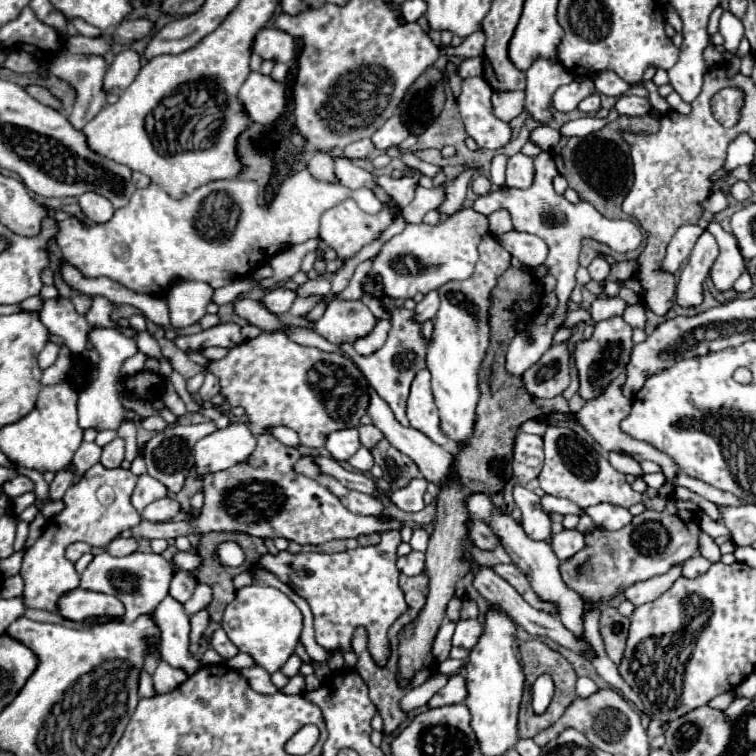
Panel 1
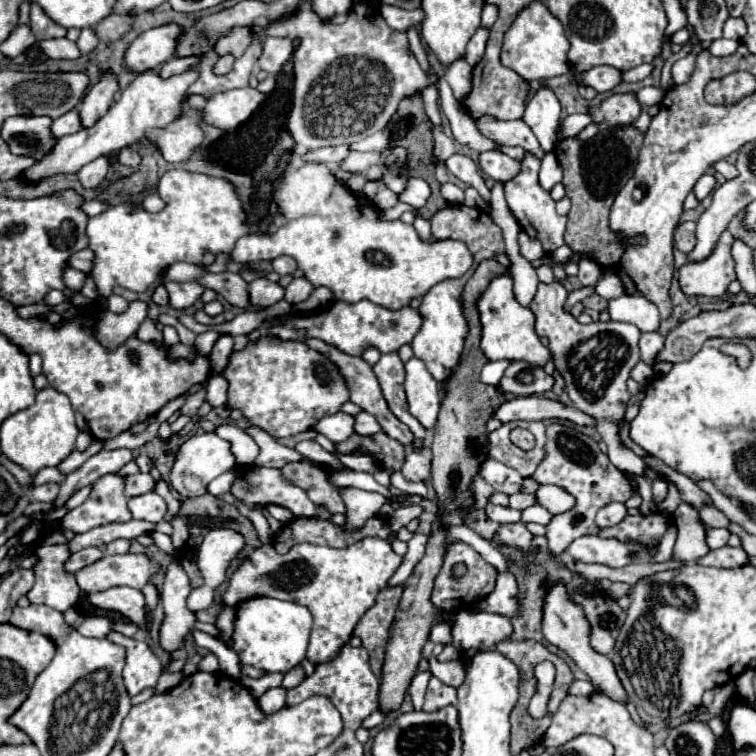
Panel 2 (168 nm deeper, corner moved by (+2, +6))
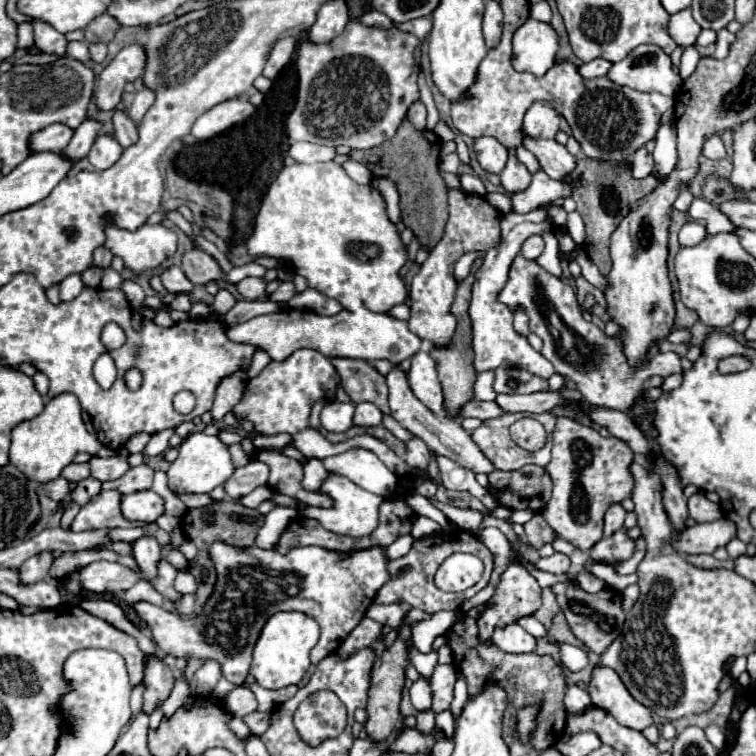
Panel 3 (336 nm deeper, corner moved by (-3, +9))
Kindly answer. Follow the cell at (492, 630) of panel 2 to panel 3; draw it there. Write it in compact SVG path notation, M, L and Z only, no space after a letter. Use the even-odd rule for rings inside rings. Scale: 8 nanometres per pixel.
M518 623L494 627L492 643L498 645L506 653L530 653L536 649L536 639Z

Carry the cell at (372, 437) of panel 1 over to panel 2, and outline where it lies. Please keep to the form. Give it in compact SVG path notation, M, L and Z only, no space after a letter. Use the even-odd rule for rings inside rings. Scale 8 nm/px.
M361 410L357 416L355 416L355 432L361 434L361 436L371 436L371 434L377 434L381 430L379 422L375 420L373 414L367 414L365 410Z

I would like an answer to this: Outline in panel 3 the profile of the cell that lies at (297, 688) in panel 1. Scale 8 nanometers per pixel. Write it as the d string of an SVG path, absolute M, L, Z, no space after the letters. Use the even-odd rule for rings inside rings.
M254 711L254 713L246 715L246 717L244 717L244 721L246 721L246 725L250 727L250 731L252 731L254 735L258 735L258 737L260 737L260 735L270 727L272 713L270 713L270 711L266 711L266 713L262 713L262 711Z

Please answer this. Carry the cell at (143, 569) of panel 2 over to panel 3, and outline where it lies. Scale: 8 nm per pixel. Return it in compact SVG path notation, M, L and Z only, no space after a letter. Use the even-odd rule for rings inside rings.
M96 561L92 567L84 567L80 571L82 589L94 593L112 593L117 598L122 598L126 589L130 589L136 581L140 581L140 573L110 561Z

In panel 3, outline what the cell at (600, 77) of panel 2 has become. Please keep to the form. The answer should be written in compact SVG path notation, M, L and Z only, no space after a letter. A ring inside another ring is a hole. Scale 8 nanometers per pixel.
M638 45L626 59L612 65L608 79L616 85L628 85L638 91L660 91L676 95L680 89L680 75L670 69L670 57L656 45Z

